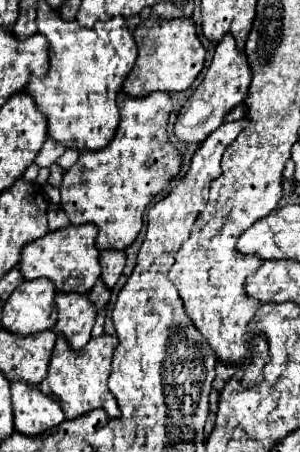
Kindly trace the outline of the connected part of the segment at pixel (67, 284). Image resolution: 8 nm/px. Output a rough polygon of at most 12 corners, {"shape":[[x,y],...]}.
{"shape":[[97,226],[49,232],[21,252],[25,280],[87,294],[99,274]]}

